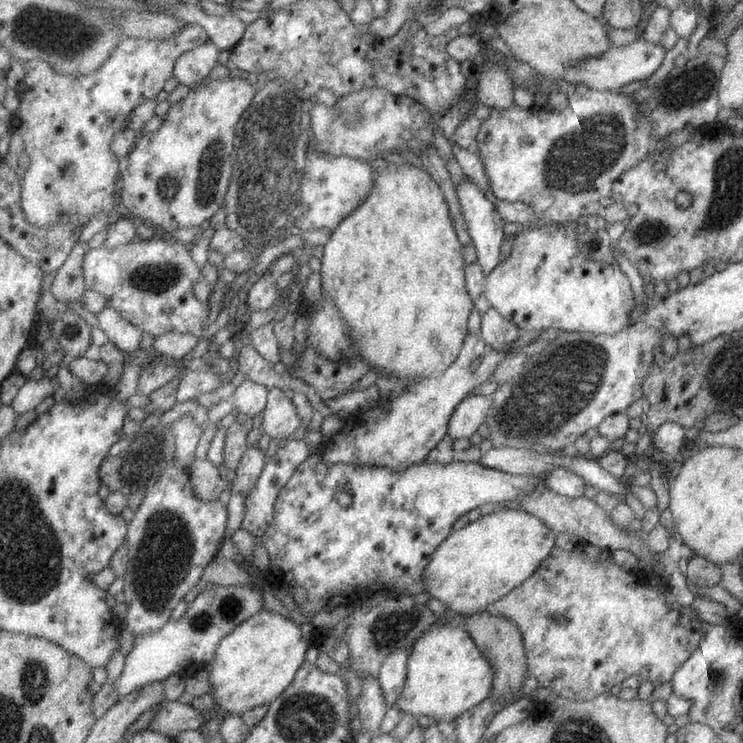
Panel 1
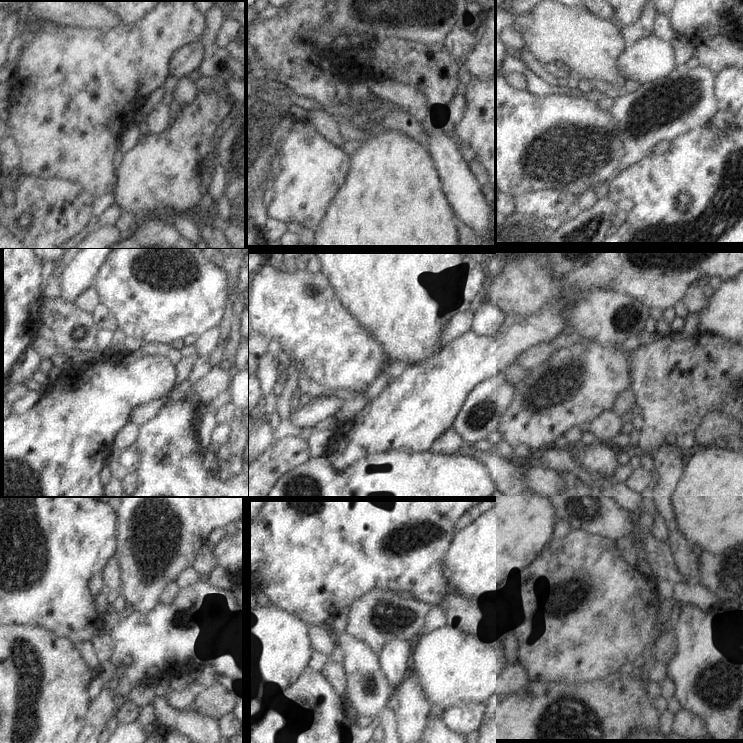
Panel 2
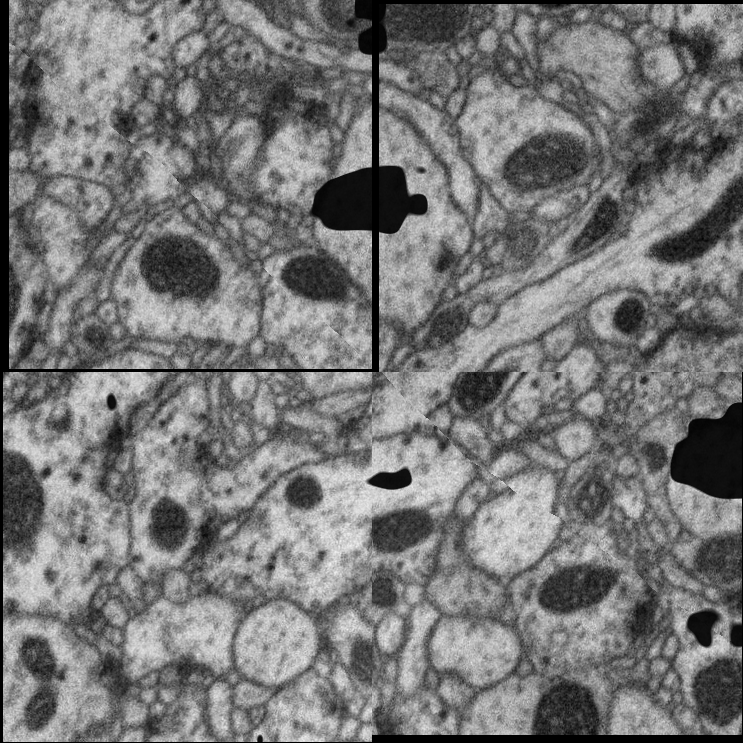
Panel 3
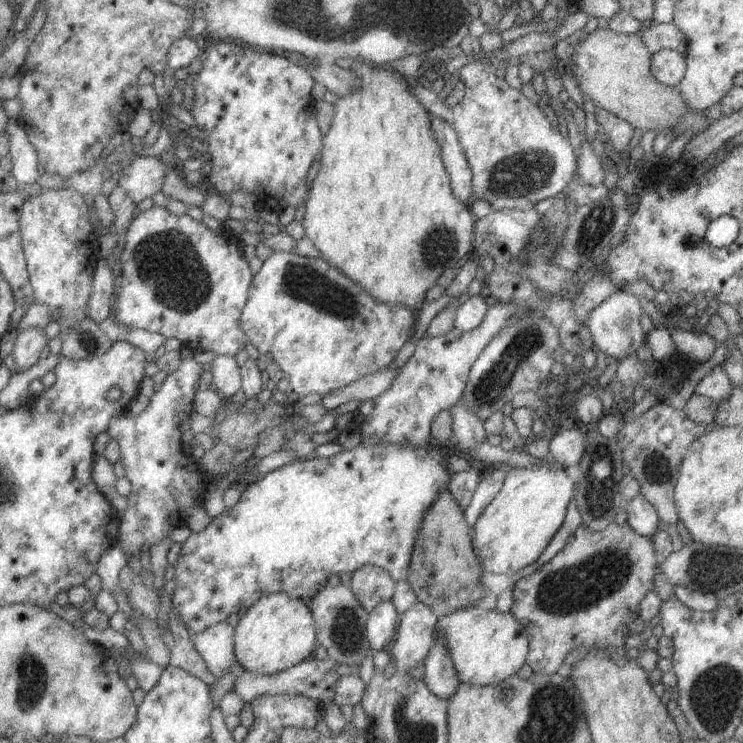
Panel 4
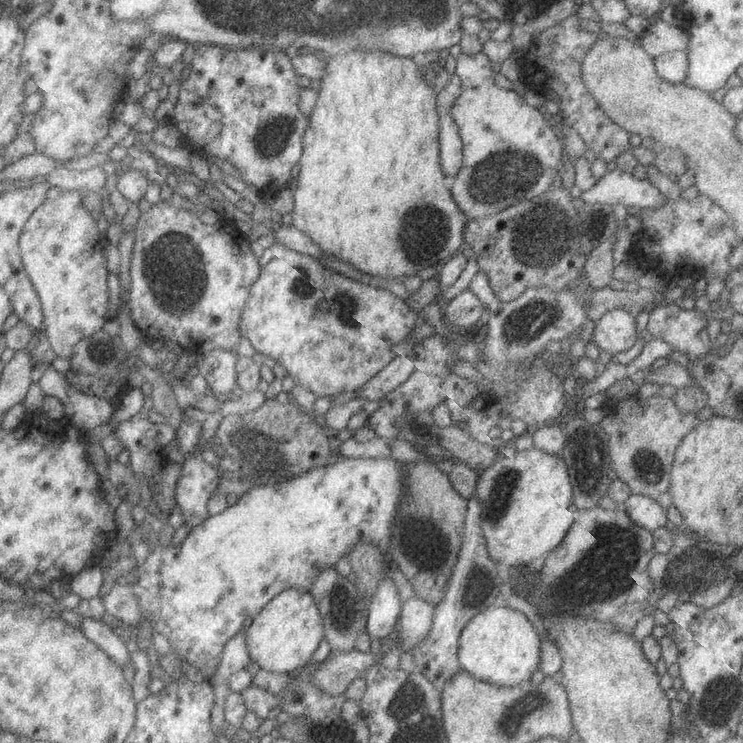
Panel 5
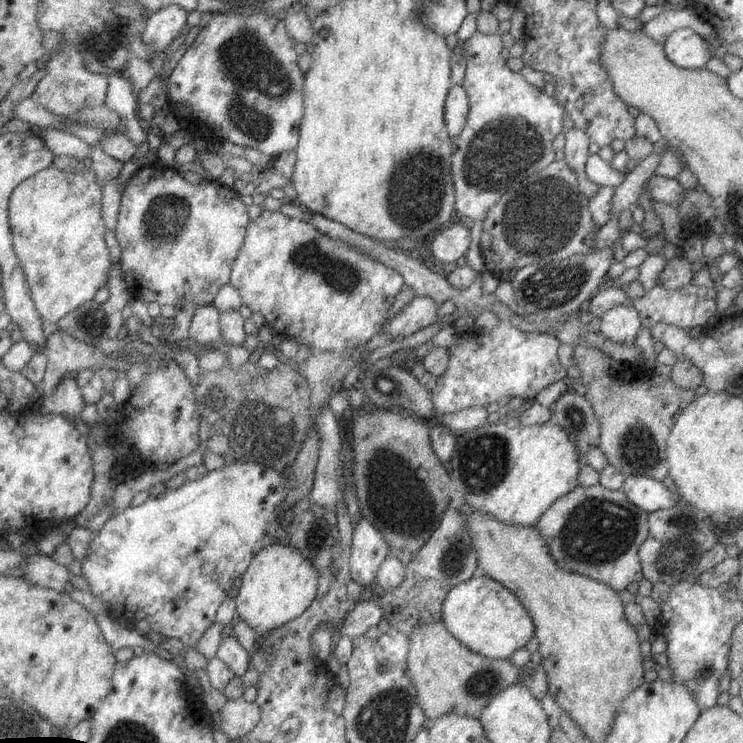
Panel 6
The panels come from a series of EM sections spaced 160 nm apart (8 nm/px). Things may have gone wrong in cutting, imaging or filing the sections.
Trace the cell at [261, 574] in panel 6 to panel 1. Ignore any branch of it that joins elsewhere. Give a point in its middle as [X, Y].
[262, 657]

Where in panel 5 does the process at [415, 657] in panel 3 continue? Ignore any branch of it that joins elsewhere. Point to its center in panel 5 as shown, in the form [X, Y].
[416, 616]

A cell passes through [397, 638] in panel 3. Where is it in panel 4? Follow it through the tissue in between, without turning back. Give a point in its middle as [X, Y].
[381, 624]

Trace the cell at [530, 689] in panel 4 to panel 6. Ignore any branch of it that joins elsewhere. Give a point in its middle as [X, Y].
[448, 679]

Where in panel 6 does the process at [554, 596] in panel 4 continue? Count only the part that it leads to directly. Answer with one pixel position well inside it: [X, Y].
[592, 532]

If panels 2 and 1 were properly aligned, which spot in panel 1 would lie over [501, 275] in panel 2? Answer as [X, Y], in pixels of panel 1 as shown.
[502, 276]

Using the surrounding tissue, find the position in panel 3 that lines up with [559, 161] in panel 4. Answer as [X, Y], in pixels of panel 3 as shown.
[561, 160]

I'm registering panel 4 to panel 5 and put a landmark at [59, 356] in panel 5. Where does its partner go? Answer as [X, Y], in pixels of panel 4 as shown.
[54, 352]

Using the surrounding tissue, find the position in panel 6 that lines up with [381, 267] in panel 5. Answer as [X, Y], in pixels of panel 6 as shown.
[383, 242]

